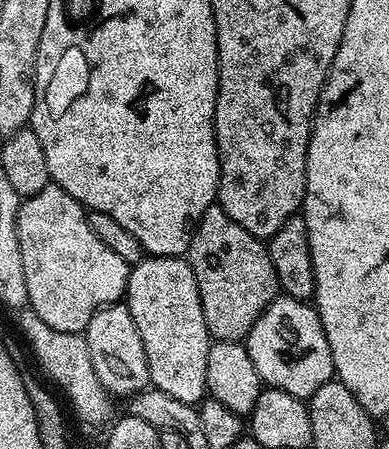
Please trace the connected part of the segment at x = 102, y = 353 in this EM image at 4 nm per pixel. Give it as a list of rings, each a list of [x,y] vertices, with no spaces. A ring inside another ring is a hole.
[[[117,302],[99,308],[82,335],[89,346],[90,362],[93,363],[98,382],[107,393],[116,398],[127,398],[149,387],[146,350],[142,346],[138,326],[134,326],[134,318],[130,318],[127,303]]]

